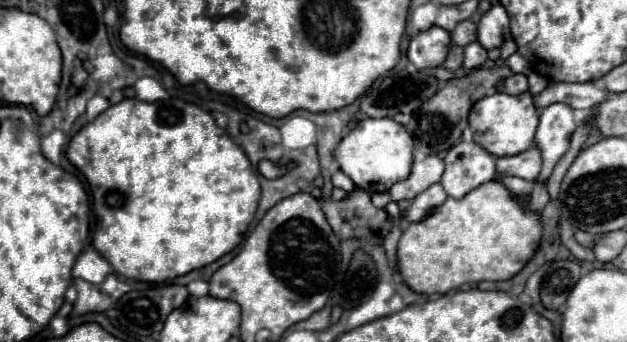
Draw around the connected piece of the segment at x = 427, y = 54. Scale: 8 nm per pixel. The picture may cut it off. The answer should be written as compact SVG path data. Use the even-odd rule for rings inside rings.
M430 27L428 31L422 31L410 39L408 59L418 69L440 67L446 59L448 49L450 49L450 33L440 27Z

